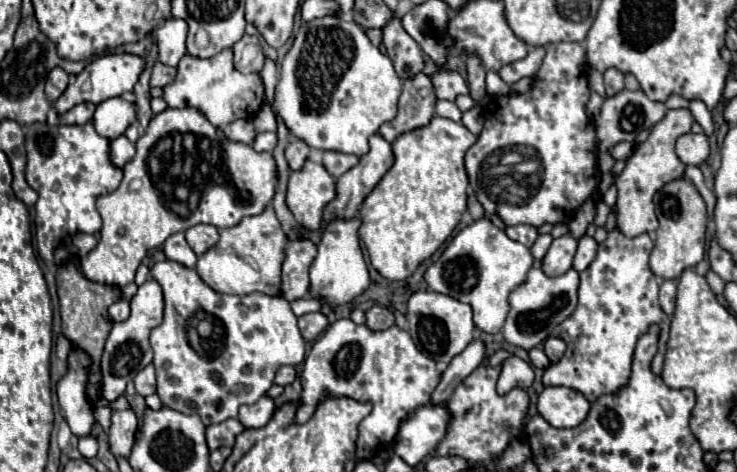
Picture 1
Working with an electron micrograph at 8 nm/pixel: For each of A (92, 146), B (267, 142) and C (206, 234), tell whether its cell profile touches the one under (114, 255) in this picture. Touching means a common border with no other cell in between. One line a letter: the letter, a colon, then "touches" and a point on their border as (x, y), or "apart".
A: touches (104, 195)
B: touches (260, 151)
C: touches (203, 223)

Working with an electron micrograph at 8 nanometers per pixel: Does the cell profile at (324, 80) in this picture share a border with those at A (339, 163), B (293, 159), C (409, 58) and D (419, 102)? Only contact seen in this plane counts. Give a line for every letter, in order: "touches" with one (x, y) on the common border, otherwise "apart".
A: touches (341, 151)
B: touches (303, 141)
C: touches (394, 67)
D: touches (397, 108)

